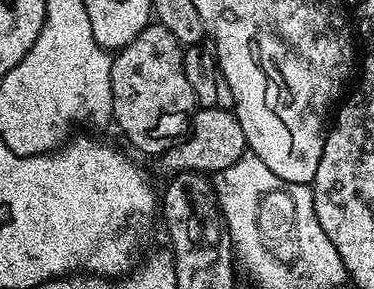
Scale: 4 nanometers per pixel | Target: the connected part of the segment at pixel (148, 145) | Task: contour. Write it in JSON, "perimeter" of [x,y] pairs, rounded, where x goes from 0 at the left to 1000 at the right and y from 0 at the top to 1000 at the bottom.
{"perimeter":[[[401,76],[337,166],[302,194],[297,228],[299,412],[377,526],[428,533],[503,460],[532,363],[521,311],[489,256],[489,159],[447,90]]]}

